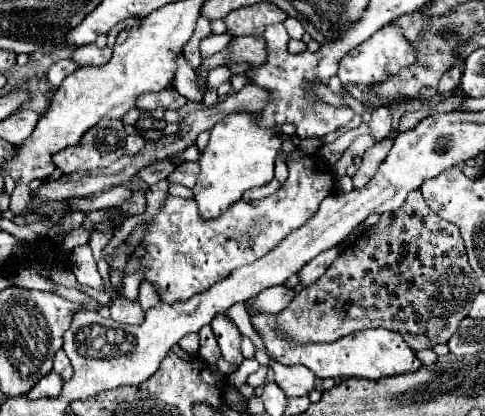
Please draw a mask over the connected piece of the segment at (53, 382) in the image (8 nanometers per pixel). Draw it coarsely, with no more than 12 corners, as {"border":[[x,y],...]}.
{"border":[[57,372],[43,376],[27,394],[41,396],[61,396],[63,378]]}

